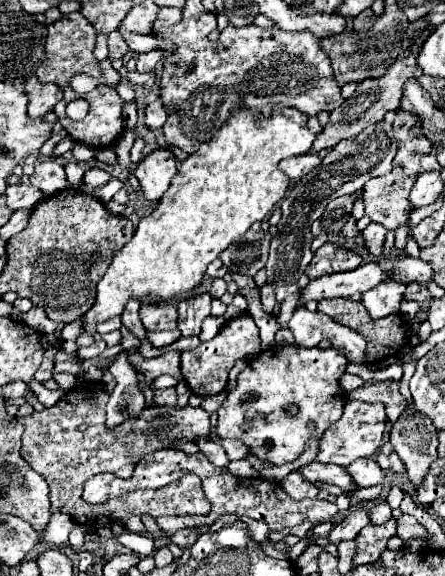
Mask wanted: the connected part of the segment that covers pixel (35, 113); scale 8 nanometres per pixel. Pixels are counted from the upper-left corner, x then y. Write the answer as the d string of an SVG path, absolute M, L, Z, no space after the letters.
M38 77L24 81L24 91L28 95L28 117L38 119L52 111L52 107L62 99L62 89L54 83L40 83Z

